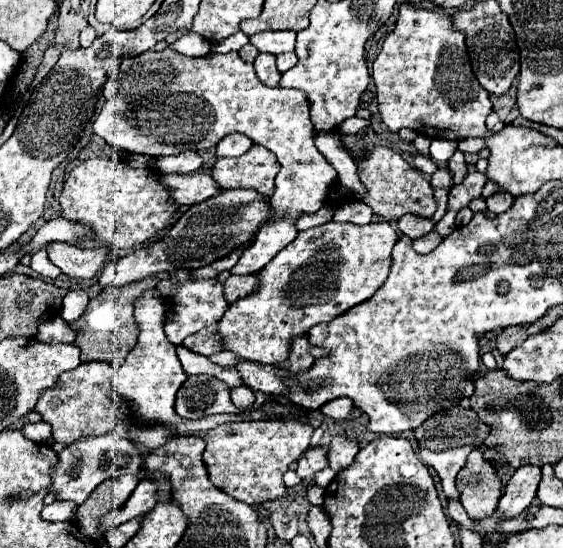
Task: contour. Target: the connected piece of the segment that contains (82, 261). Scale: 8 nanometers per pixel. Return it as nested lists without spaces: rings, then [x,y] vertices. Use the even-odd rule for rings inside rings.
[[[51,242],[45,246],[49,260],[69,278],[89,280],[103,266],[109,256],[109,246],[97,248],[79,248],[67,242]]]

